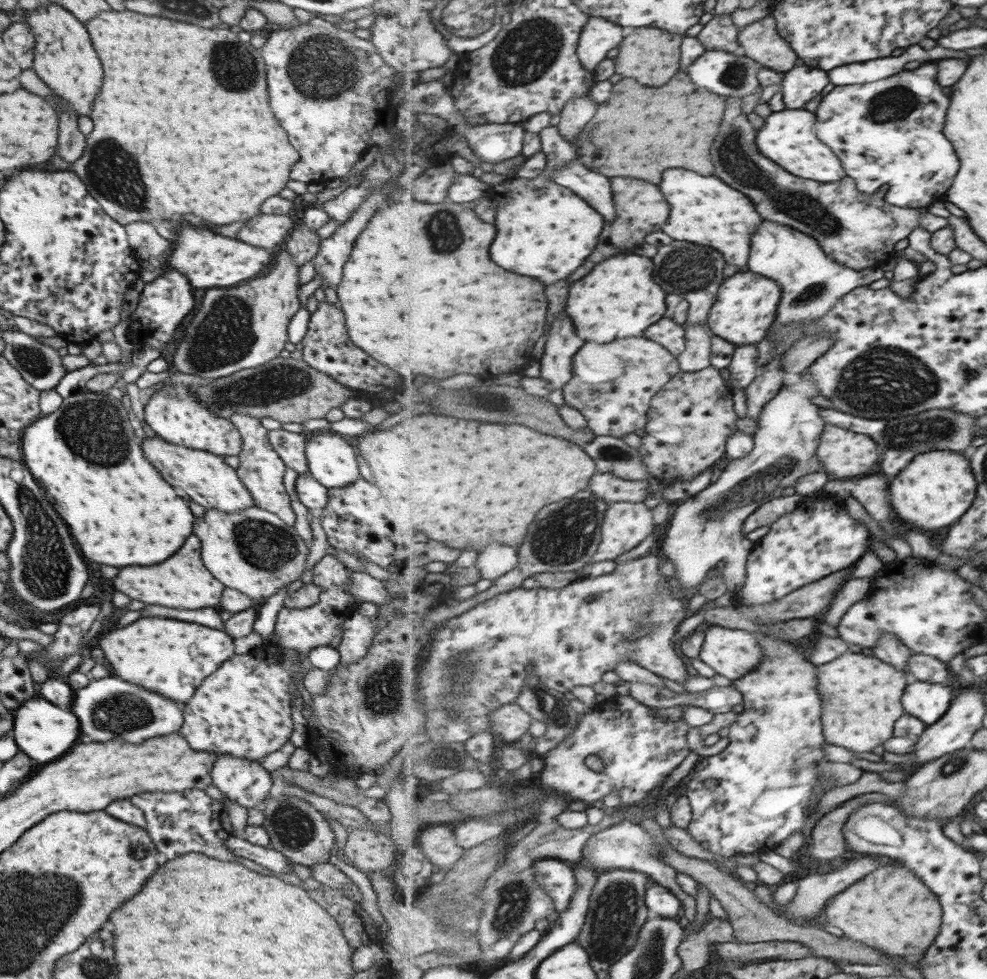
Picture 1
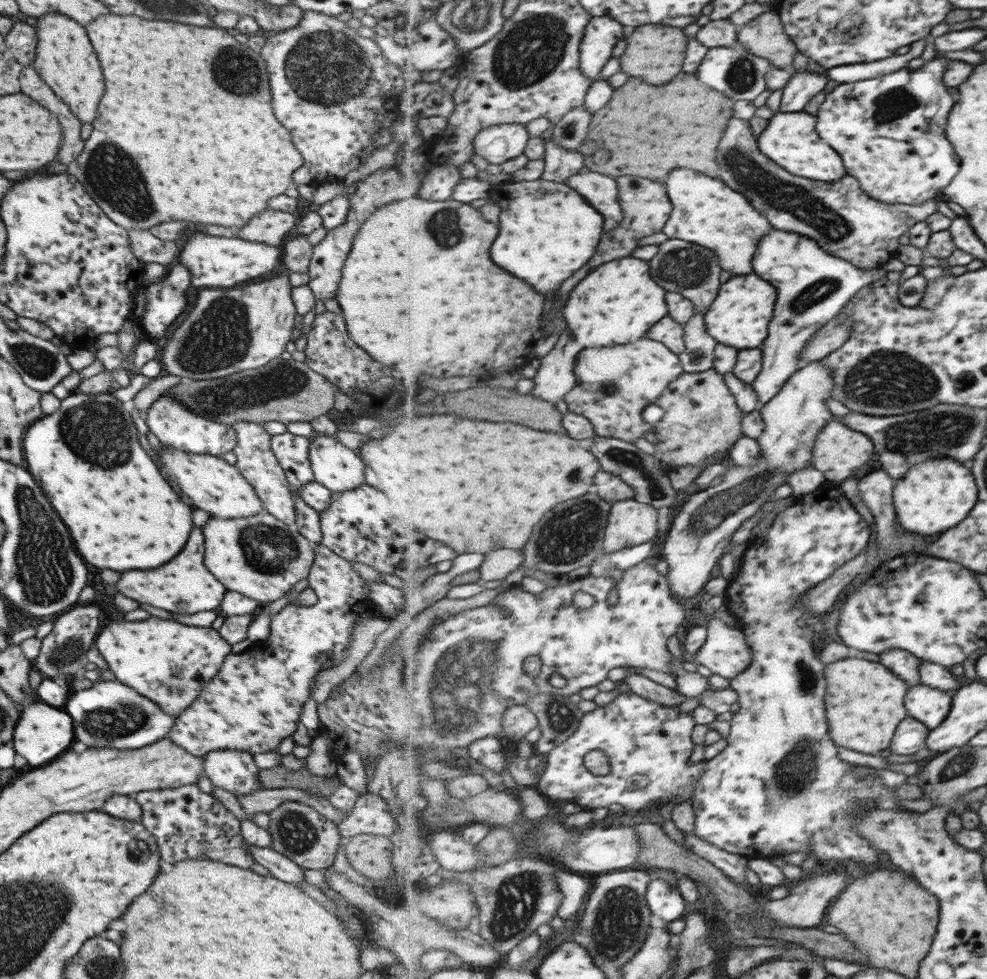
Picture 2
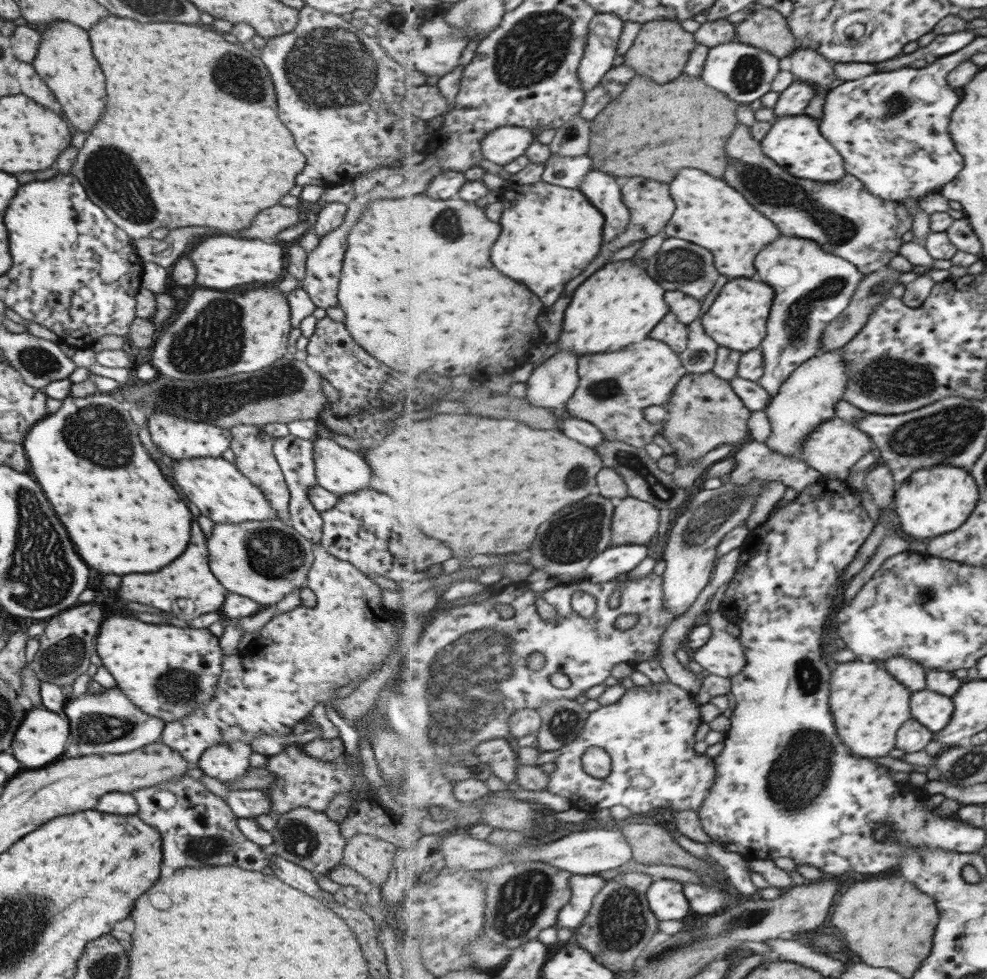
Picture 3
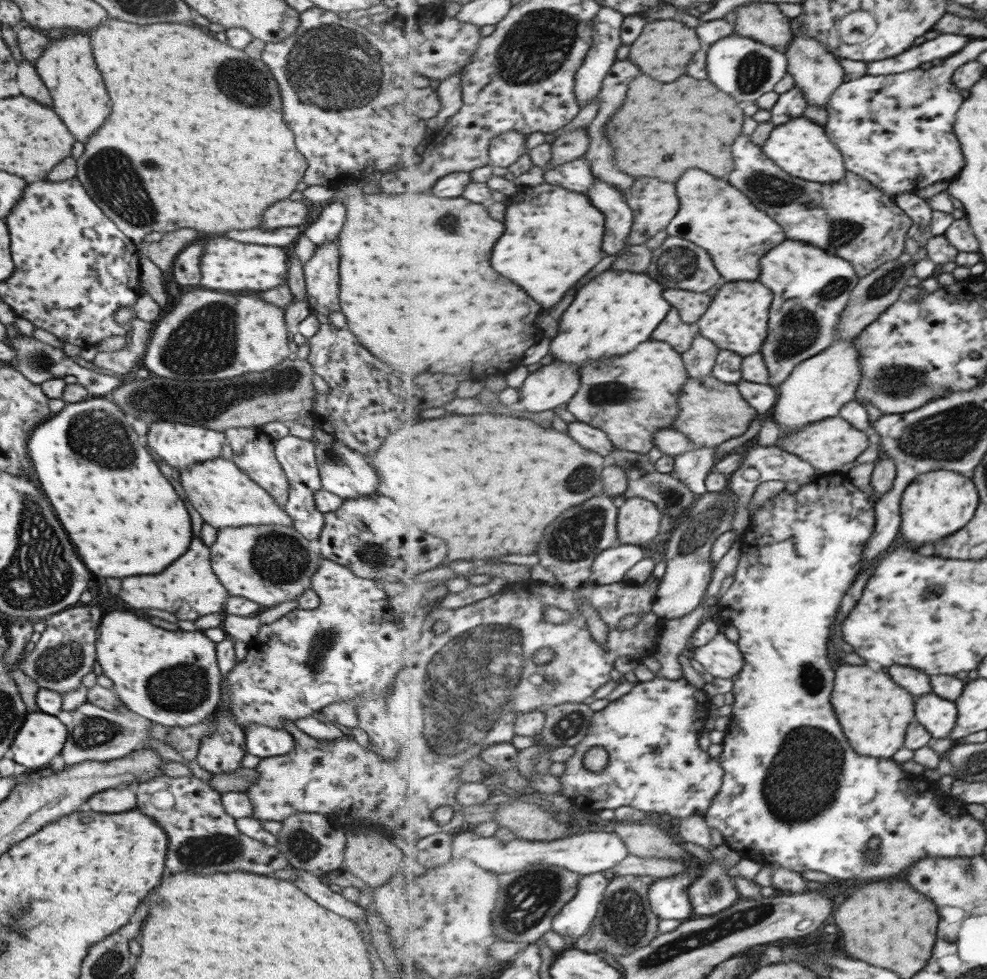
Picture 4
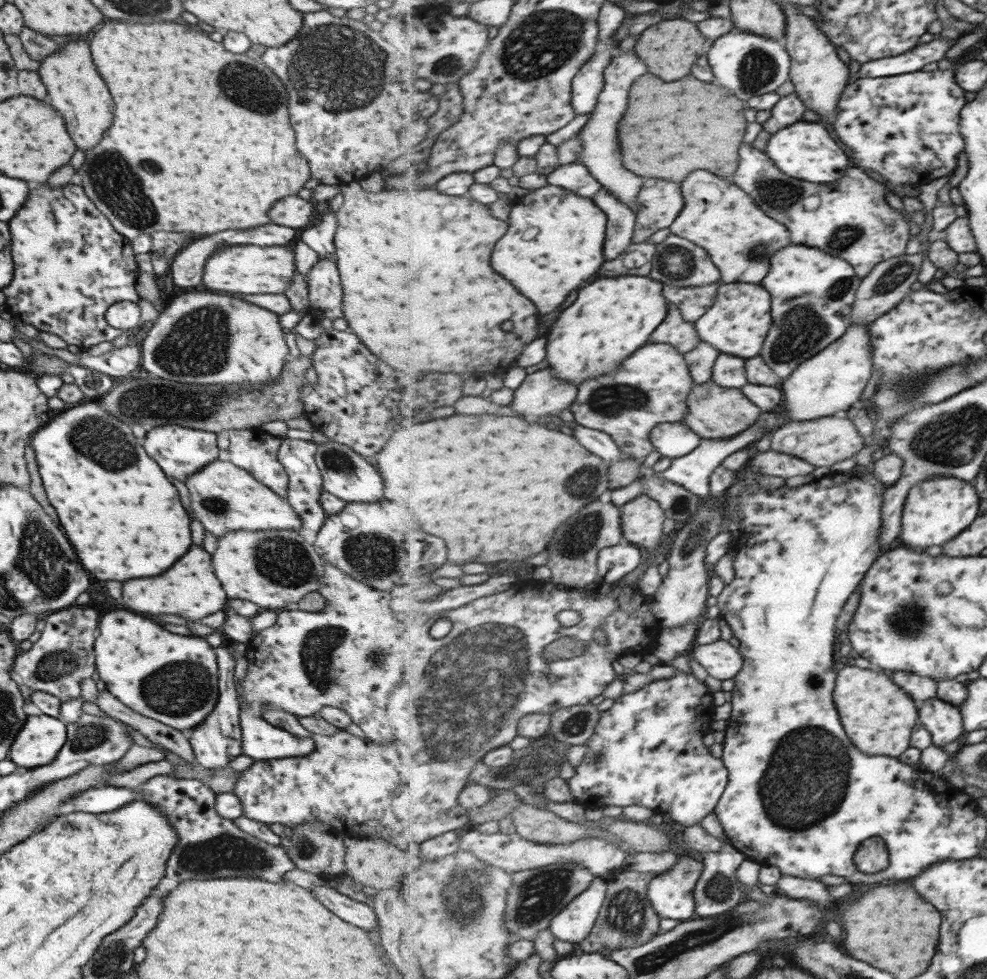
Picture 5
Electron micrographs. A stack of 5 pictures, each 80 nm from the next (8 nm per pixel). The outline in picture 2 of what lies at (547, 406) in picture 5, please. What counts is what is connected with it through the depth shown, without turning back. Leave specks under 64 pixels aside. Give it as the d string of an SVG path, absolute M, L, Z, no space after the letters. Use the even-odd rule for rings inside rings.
M565 330L550 352L542 358L541 367L535 377L533 396L555 404L566 400L567 394L577 386L577 354L581 344Z

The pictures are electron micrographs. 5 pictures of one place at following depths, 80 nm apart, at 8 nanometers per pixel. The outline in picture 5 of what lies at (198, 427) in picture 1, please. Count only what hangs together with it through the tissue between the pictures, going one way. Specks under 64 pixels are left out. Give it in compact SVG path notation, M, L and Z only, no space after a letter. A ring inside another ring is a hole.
M157 426L147 431L143 440L145 452L157 462L157 466L161 466L165 476L173 476L181 482L196 470L219 458L215 433L203 430L191 430L181 426Z

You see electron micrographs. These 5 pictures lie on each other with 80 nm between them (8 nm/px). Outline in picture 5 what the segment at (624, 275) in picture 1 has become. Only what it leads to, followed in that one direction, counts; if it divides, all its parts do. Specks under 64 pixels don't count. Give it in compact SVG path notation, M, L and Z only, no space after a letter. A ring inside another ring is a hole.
M617 276L617 278L601 278L601 280L585 286L579 292L579 298L575 300L575 304L561 314L561 318L557 320L557 324L549 336L551 338L547 345L549 368L563 382L571 382L573 386L578 387L589 380L595 380L597 376L613 372L627 356L631 356L641 346L645 346L649 342L651 334L668 317L668 309L671 306L668 299L665 298L664 285L662 282L657 282L656 278Z

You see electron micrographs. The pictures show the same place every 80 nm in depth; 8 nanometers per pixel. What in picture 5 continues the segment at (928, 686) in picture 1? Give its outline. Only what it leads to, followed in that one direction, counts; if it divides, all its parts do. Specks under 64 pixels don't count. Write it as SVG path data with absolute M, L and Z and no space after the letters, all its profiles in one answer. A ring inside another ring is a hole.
M938 696L921 702L920 718L923 726L932 734L935 745L955 742L964 732L964 715L960 707L945 702Z

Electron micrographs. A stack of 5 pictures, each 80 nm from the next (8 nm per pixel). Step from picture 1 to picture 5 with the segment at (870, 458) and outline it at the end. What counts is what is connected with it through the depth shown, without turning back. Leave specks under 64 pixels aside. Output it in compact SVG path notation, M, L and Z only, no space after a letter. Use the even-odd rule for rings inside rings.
M835 414L808 421L791 421L773 433L771 448L785 454L813 462L819 473L824 473L829 466L854 458L865 448L866 440L859 434L853 420L846 416Z

